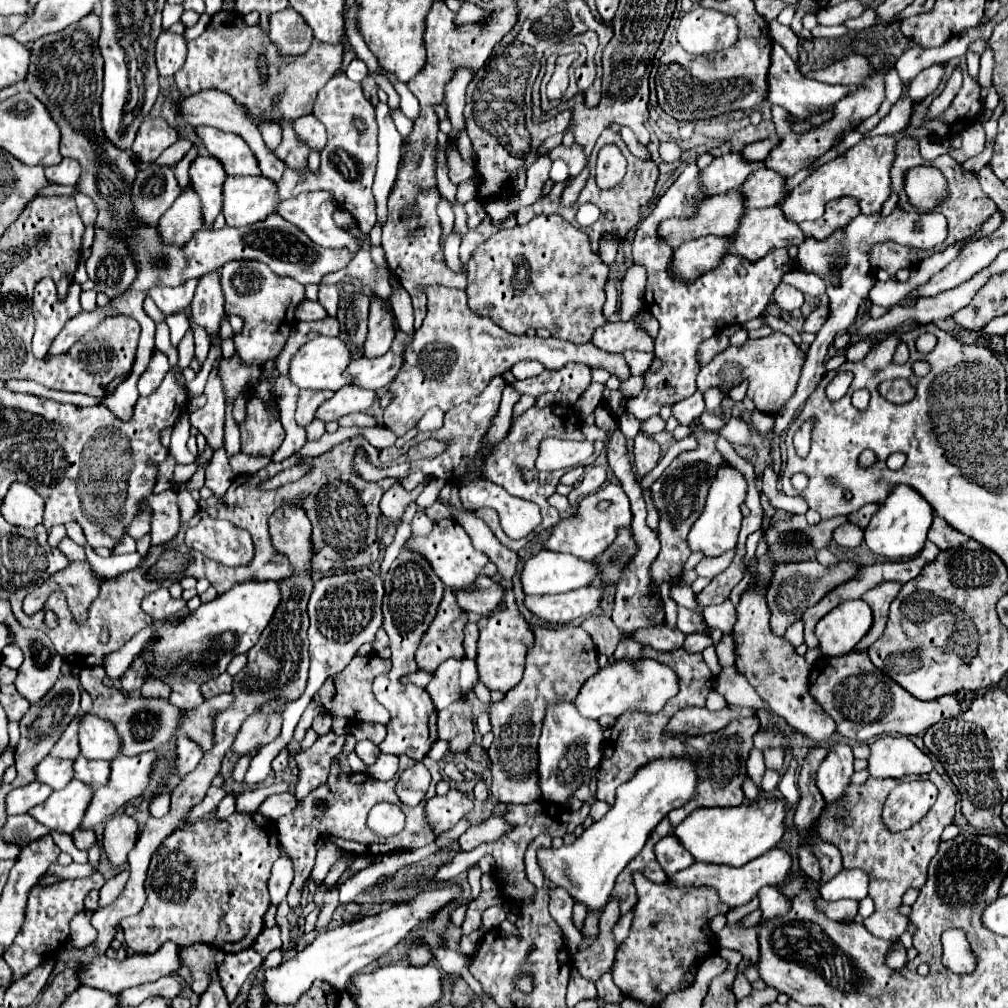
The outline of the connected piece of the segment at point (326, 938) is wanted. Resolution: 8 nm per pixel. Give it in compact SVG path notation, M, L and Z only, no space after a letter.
M448 886L442 890L432 890L432 892L420 892L414 900L408 904L400 904L390 908L388 912L382 912L378 916L368 916L352 924L344 924L340 928L334 928L330 932L318 934L314 942L304 946L304 950L296 952L294 958L282 962L276 968L266 970L266 982L262 988L262 998L264 1006L274 1004L274 1006L288 1006L296 1004L300 996L310 990L314 980L324 980L330 986L334 986L338 992L344 992L348 982L362 972L364 966L370 962L378 960L382 954L386 954L394 944L406 938L406 934L416 928L420 922L426 922L434 918L434 914L446 906L448 902L456 900L460 896L456 886Z

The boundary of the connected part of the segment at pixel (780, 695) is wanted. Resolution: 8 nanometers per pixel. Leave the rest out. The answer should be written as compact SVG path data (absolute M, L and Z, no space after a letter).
M756 584L752 590L744 592L740 598L740 604L736 606L738 622L734 626L734 642L736 642L736 670L754 686L754 690L770 704L772 712L786 720L786 724L810 738L816 744L828 742L830 736L836 732L836 726L830 716L814 702L814 698L808 694L808 674L810 666L804 656L796 652L796 648L786 642L784 638L778 638L770 630L770 606L766 602L766 586Z

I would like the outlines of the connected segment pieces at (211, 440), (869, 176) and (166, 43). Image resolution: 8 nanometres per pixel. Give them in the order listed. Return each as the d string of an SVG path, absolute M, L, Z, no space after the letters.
M216 364L208 378L204 394L206 394L208 402L204 408L190 414L190 422L192 422L192 426L196 426L200 430L200 434L204 434L212 452L216 452L216 450L224 448L224 420L226 420L224 390L216 376Z
M874 136L848 148L846 154L814 170L802 184L798 184L786 196L786 202L782 204L782 210L786 210L784 214L798 224L804 220L818 220L824 214L826 204L842 196L854 196L860 204L862 214L876 214L890 196L890 174L888 172L890 172L890 162L894 160L894 146L896 146L894 138Z
M162 32L156 42L156 66L160 76L174 76L188 52L188 42L182 34L172 34L172 32Z

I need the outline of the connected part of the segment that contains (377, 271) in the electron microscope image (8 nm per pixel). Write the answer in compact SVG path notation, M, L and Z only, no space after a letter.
M359 251L346 268L324 276L320 282L323 285L334 285L344 282L345 278L360 279L371 290L382 298L388 298L392 287L389 283L388 268L377 267L372 260L370 251Z

